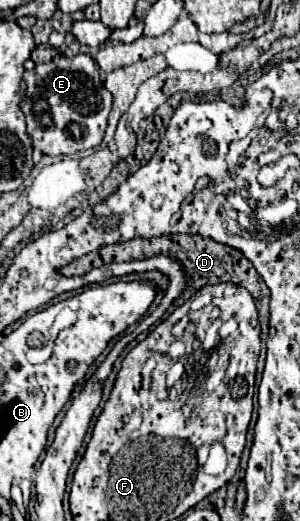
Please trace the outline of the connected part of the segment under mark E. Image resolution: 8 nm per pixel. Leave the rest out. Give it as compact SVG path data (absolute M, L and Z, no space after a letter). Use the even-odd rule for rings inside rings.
M87 53L75 57L61 55L51 63L37 65L33 71L25 71L23 91L27 99L21 101L21 109L27 119L27 133L33 141L33 149L41 151L43 155L71 155L83 149L93 149L103 141L113 97L103 87L103 81L99 77L99 65Z

